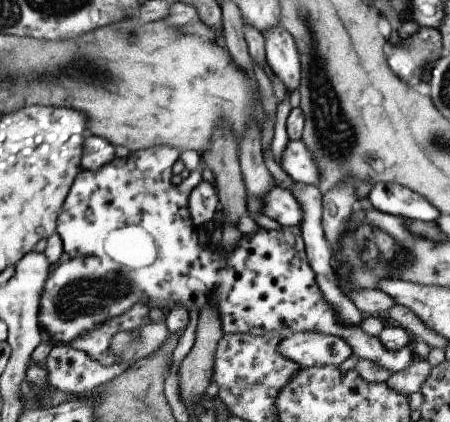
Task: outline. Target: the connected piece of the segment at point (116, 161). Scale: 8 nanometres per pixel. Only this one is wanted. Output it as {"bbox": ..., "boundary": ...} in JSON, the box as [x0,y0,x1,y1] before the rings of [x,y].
{"bbox":[36,146,415,372],"boundary":[[[152,146],[152,148],[144,148],[144,150],[136,150],[135,152],[130,152],[130,157],[117,158],[114,156],[108,164],[90,172],[88,170],[81,169],[78,171],[77,176],[74,176],[74,180],[70,185],[68,194],[64,199],[62,204],[62,210],[58,214],[56,219],[56,228],[55,232],[62,240],[62,254],[58,258],[58,262],[55,264],[50,264],[48,266],[48,276],[46,277],[46,282],[42,287],[42,292],[40,293],[39,306],[36,314],[36,320],[38,321],[39,330],[46,333],[47,340],[52,344],[56,342],[62,342],[62,344],[70,344],[74,338],[78,338],[82,332],[86,330],[94,330],[98,328],[104,320],[108,318],[114,318],[119,314],[124,314],[126,310],[130,310],[134,304],[144,304],[144,306],[156,308],[172,308],[174,304],[182,304],[184,308],[188,310],[200,310],[201,308],[214,307],[216,312],[218,312],[218,320],[220,320],[220,328],[222,329],[222,334],[247,334],[252,336],[266,336],[269,332],[278,334],[278,336],[286,337],[290,334],[296,332],[317,332],[325,335],[337,336],[342,338],[346,342],[346,346],[350,347],[350,352],[357,356],[358,359],[366,359],[370,362],[374,362],[382,368],[390,370],[390,372],[400,372],[404,368],[408,368],[410,363],[414,360],[415,356],[412,352],[409,351],[408,346],[400,348],[400,350],[389,351],[386,350],[381,342],[378,340],[378,337],[374,337],[367,333],[364,333],[360,327],[348,328],[344,326],[342,322],[338,322],[334,310],[322,300],[322,294],[316,286],[316,278],[314,278],[314,272],[310,266],[308,266],[308,260],[306,260],[306,252],[304,252],[304,244],[302,242],[301,230],[299,226],[288,226],[281,227],[279,230],[266,230],[262,227],[258,228],[258,232],[254,234],[243,235],[236,240],[236,246],[232,252],[224,252],[220,242],[215,245],[209,244],[200,244],[198,241],[198,232],[197,228],[192,226],[190,222],[190,214],[188,214],[188,196],[190,196],[190,191],[202,180],[202,170],[204,170],[204,162],[199,160],[198,166],[189,172],[187,178],[182,180],[178,185],[174,185],[170,182],[171,172],[170,167],[172,163],[178,159],[180,155],[180,150],[178,148],[172,148],[172,146]]]}

